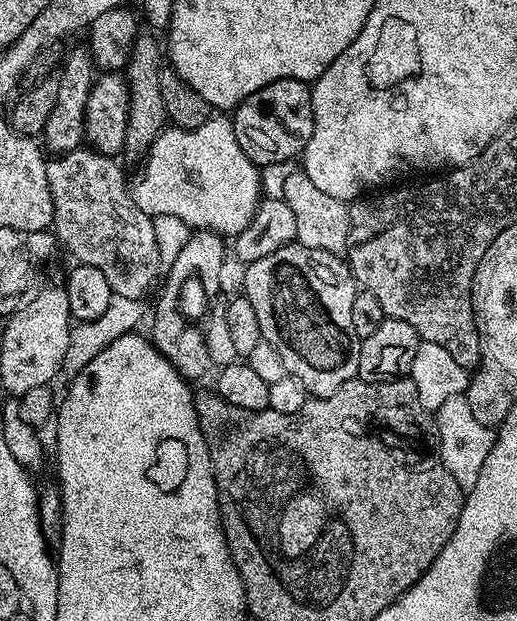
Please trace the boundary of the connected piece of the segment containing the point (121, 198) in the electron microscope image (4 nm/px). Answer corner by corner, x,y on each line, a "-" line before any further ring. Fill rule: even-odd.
88,147
60,154
47,163
47,181
51,189
52,230
58,244
65,245
78,264
96,267
111,287
113,294
142,300
161,273
159,247
155,238
153,218
135,206
129,181
125,179
119,161

